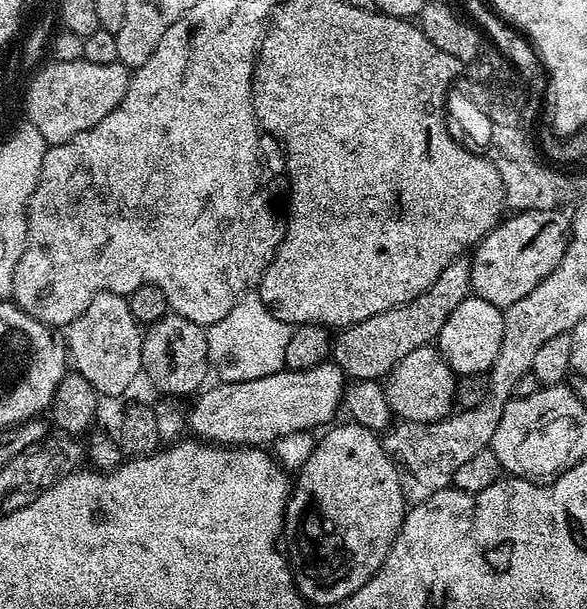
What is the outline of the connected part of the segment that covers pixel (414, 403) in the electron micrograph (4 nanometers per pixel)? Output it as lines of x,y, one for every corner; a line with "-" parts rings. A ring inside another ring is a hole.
435,347
414,350
394,370
388,373
384,393
392,407
393,417
401,421
413,420
419,424
429,424
451,416
457,403
458,377

